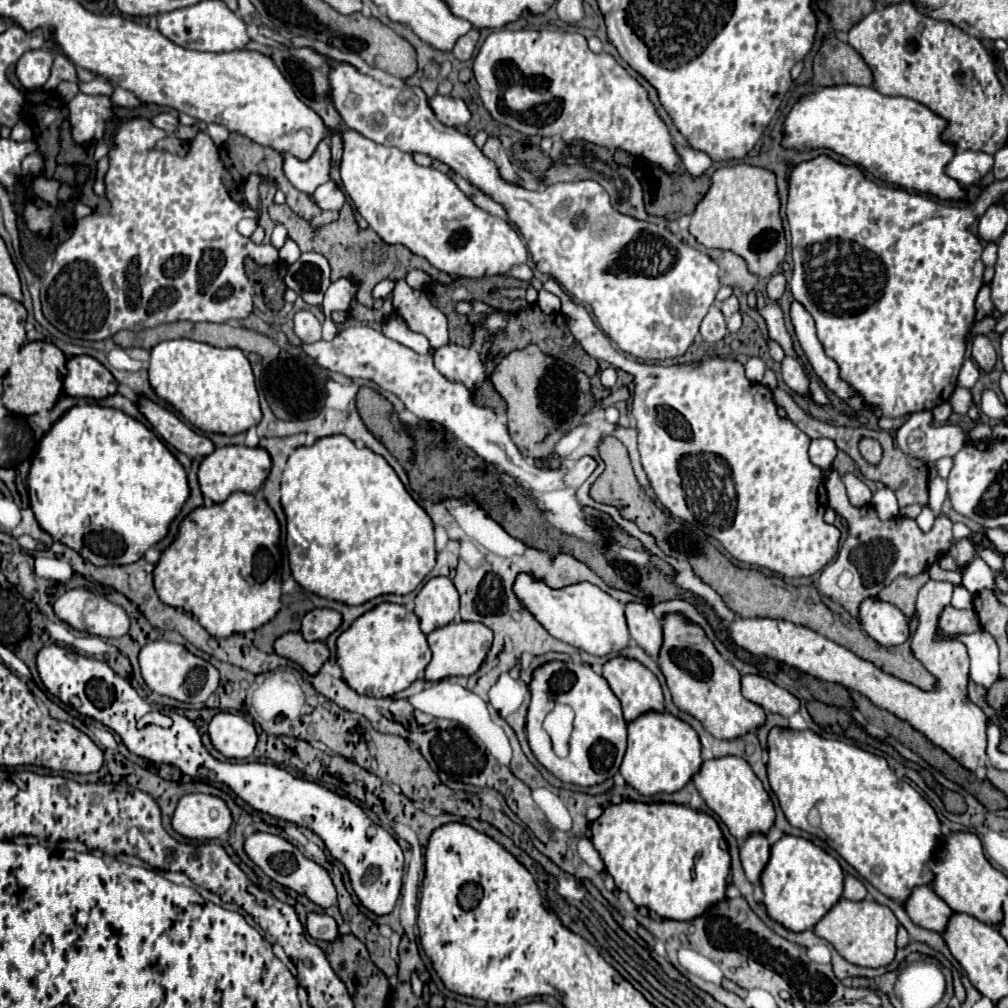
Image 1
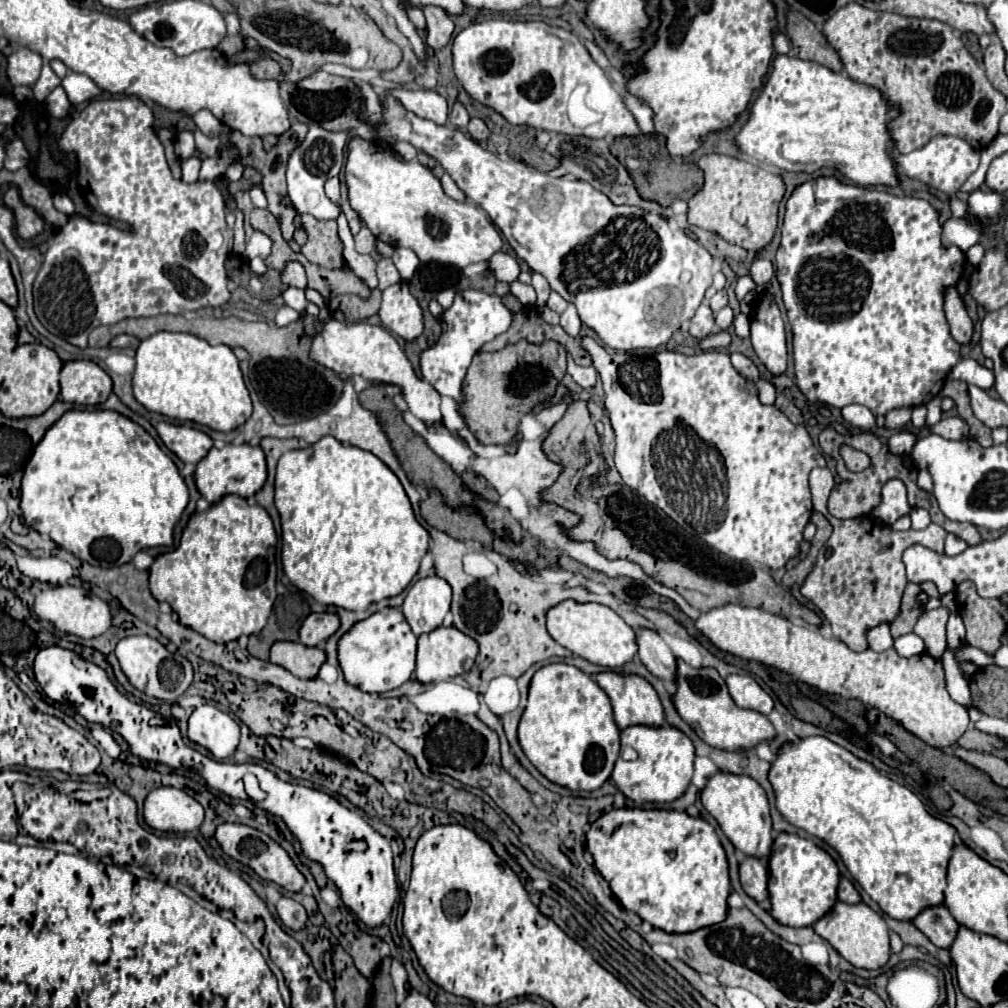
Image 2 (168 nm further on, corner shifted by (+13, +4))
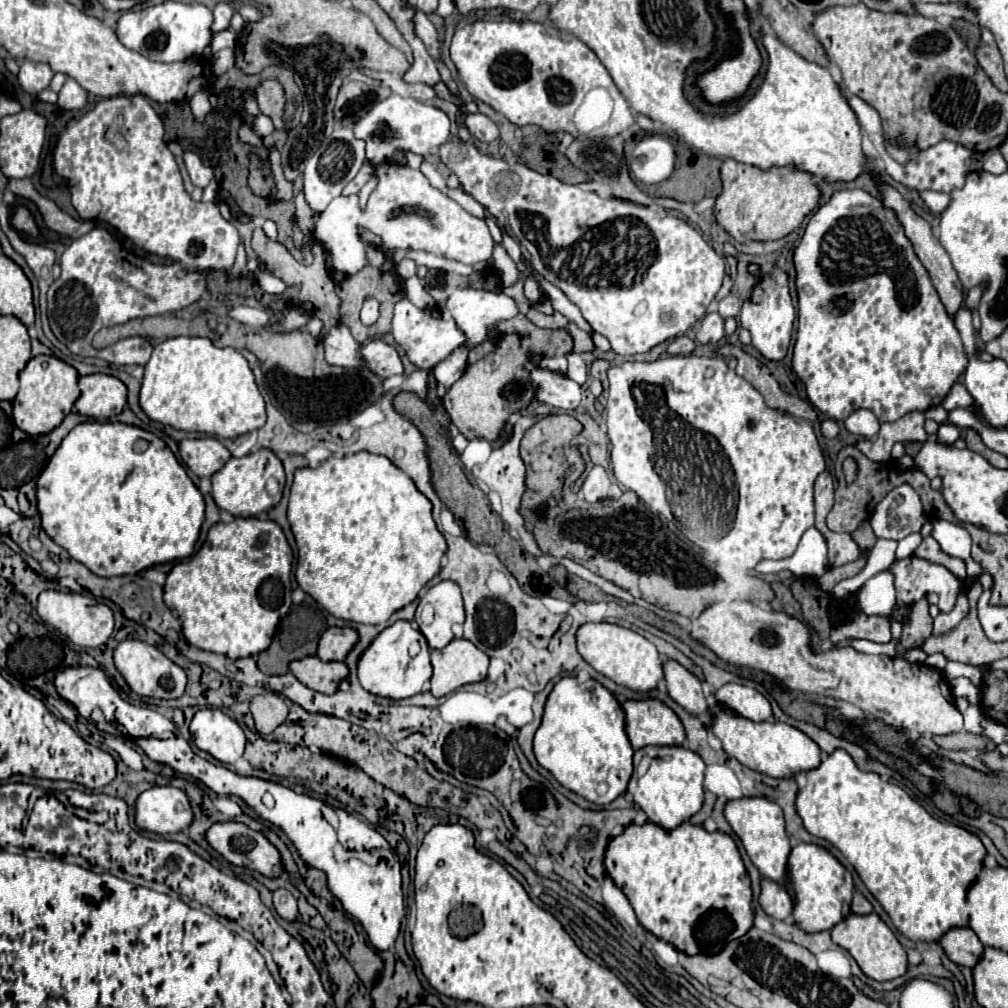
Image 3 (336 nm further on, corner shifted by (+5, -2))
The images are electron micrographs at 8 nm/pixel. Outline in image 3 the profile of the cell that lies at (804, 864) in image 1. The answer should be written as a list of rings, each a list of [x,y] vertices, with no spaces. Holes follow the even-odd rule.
[[[799,842],[793,846],[787,862],[791,886],[793,886],[793,918],[801,930],[819,932],[831,930],[837,922],[849,916],[849,904],[853,898],[853,878],[847,868],[817,844]]]

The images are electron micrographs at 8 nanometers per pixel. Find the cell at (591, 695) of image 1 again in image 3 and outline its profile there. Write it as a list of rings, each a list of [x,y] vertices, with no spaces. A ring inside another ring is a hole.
[[[565,676],[553,686],[545,702],[541,726],[537,728],[533,738],[533,752],[537,762],[545,770],[549,770],[561,786],[595,804],[609,804],[617,796],[621,796],[627,790],[627,782],[633,772],[633,746],[629,744],[625,734],[625,714],[621,704],[599,682],[593,682],[591,686],[579,684],[575,676]]]

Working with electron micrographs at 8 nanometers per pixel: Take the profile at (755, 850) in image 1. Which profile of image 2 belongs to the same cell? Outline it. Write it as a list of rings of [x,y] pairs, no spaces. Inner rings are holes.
[[[747,856],[745,862],[741,862],[739,866],[739,874],[741,874],[741,886],[747,892],[747,896],[751,896],[755,902],[763,902],[769,898],[767,890],[769,872],[765,860]]]

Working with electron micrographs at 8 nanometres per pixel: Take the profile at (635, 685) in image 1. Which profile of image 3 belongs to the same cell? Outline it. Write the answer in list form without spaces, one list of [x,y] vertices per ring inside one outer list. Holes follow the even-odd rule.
[[[657,698],[625,700],[625,732],[633,748],[653,746],[679,746],[685,742],[685,730],[677,714],[663,706]]]

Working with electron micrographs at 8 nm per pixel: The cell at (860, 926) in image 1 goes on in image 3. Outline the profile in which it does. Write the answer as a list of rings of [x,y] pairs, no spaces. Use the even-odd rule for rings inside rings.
[[[849,914],[843,922],[835,924],[831,928],[831,938],[837,946],[845,948],[855,962],[859,964],[859,968],[863,970],[865,976],[885,982],[885,980],[893,980],[897,976],[903,976],[907,970],[907,954],[905,948],[899,944],[899,940],[895,938],[895,934],[889,930],[889,926],[875,914]]]

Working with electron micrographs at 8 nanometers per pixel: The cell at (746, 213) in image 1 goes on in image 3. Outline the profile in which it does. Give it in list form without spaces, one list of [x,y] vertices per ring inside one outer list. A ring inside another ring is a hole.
[[[723,160],[723,190],[715,200],[713,214],[717,224],[737,242],[769,242],[779,240],[797,230],[803,218],[819,204],[819,190],[807,172],[785,168],[759,170],[749,164]]]

